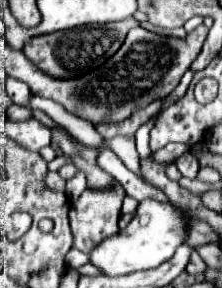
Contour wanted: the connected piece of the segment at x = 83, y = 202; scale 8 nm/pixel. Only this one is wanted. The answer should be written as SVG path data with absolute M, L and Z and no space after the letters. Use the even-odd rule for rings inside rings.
M113 184L103 192L85 190L77 202L71 204L69 220L73 230L73 246L81 252L91 252L107 236L119 232L117 220L121 214L125 192L123 186Z

